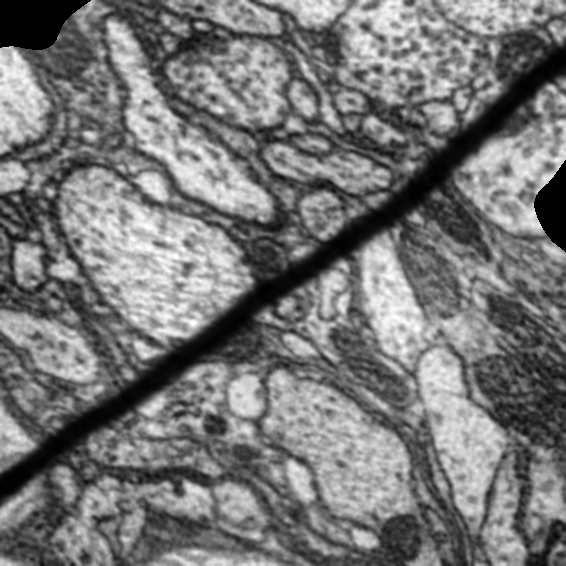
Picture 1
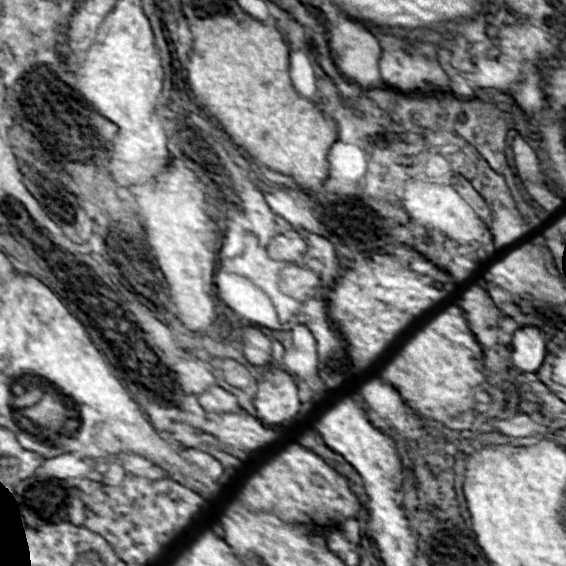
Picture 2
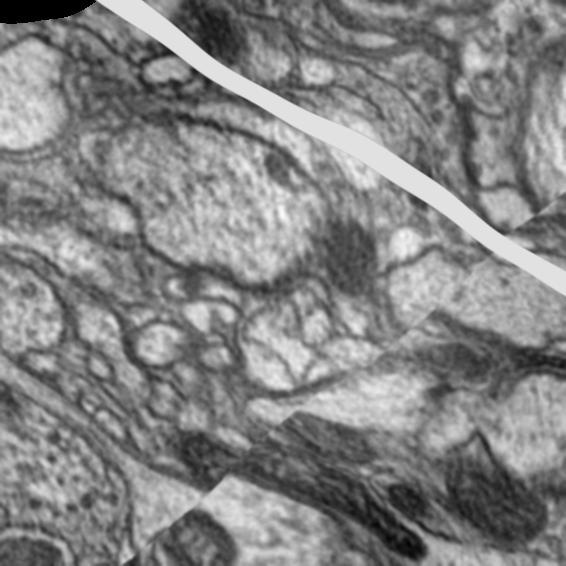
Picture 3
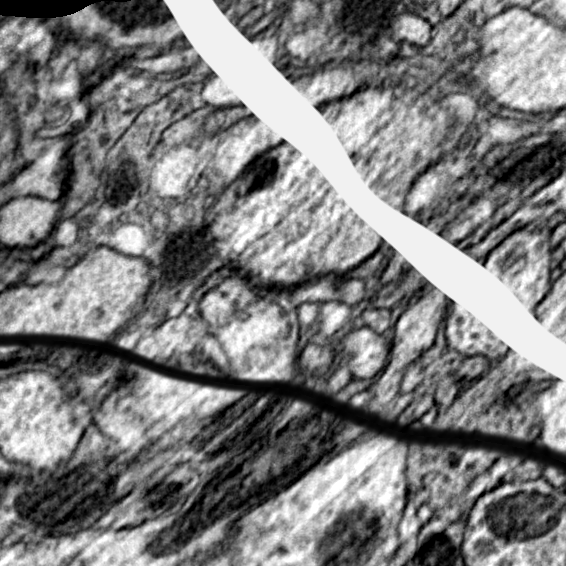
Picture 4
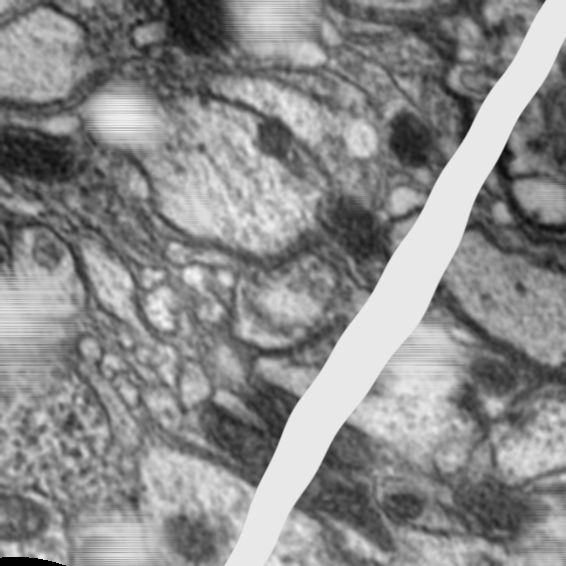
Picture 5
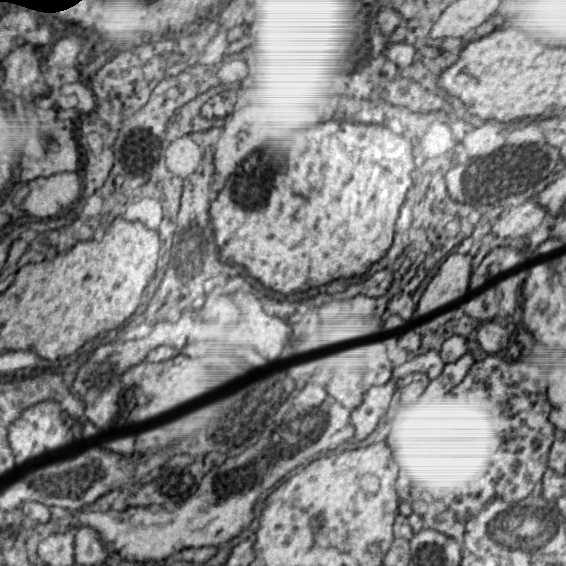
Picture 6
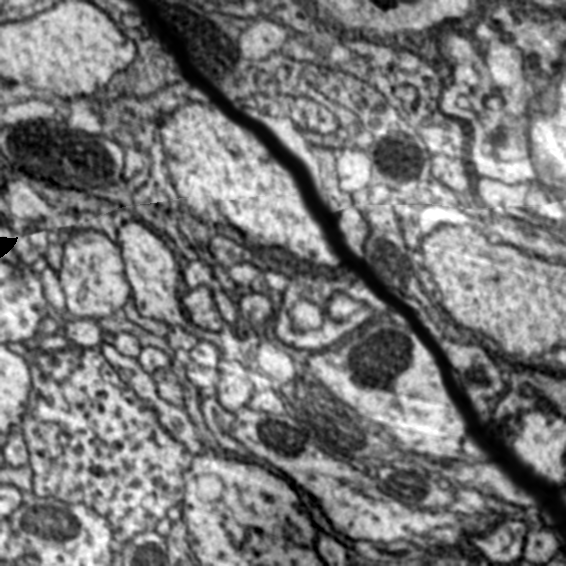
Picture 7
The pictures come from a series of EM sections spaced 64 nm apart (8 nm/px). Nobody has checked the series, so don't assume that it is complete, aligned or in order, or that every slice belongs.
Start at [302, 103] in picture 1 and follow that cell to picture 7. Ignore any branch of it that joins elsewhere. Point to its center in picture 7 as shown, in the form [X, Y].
[86, 333]

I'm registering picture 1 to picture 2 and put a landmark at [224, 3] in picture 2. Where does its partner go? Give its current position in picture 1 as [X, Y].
[391, 536]

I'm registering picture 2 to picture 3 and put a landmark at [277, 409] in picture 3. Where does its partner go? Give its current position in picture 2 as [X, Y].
[195, 293]

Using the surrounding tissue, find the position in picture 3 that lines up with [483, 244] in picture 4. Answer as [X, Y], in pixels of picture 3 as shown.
[60, 277]

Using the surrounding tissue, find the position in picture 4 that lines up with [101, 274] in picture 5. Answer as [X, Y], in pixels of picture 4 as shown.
[429, 313]

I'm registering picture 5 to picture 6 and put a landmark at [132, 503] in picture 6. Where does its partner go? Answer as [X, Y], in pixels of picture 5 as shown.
[440, 527]

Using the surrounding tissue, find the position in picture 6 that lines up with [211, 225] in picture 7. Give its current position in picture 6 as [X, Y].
[394, 258]

